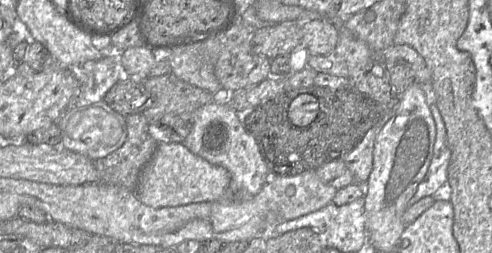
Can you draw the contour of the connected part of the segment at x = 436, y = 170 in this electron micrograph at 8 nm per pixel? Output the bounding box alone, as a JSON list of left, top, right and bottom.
[410,85,451,205]

